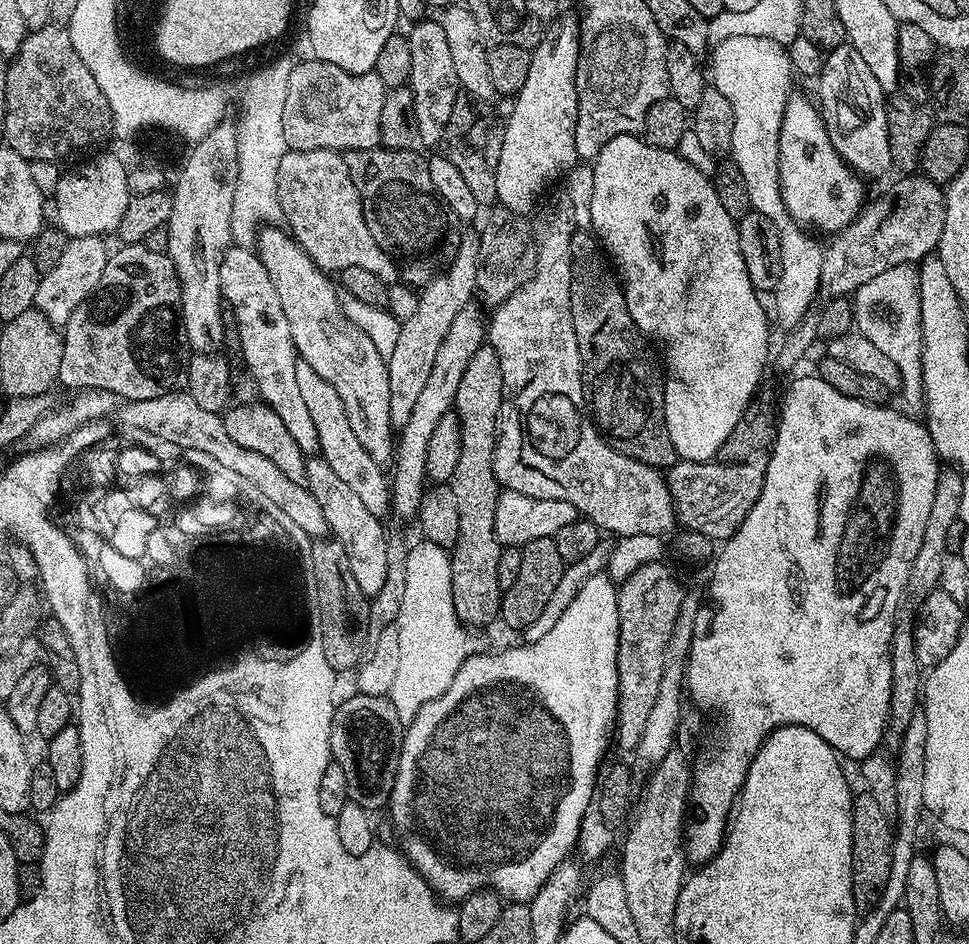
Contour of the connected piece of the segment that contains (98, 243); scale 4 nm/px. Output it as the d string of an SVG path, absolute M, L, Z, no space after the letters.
M99 236L71 237L66 250L62 250L58 266L41 275L34 308L51 324L57 326L67 324L70 314L74 314L80 303L91 296L98 282L102 282L102 270L106 270L106 262L110 255L110 248L107 248L104 242Z

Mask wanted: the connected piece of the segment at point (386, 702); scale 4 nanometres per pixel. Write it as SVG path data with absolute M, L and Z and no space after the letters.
M352 694L349 700L335 705L330 726L330 756L335 764L342 766L346 774L348 799L351 803L369 810L387 809L388 799L394 786L394 774L398 770L398 758L404 741L405 725L398 718L398 710L394 710L388 696L362 696Z

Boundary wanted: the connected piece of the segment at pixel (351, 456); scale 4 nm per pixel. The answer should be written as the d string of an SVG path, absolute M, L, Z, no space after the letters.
M297 359L296 373L302 402L306 402L306 410L310 412L310 419L314 422L314 430L318 430L319 455L328 463L330 470L334 470L334 474L338 474L338 478L342 478L342 482L350 486L351 492L366 505L370 514L387 517L392 504L389 477L382 465L374 462L374 458L370 458L370 454L362 450L350 421L346 419L346 406L342 406L342 398L338 398L334 386L330 386L330 382L325 382L314 369L306 366L304 360Z

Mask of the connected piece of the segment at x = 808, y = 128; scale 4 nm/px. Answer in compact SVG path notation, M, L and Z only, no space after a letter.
M789 95L784 111L784 121L780 131L780 189L782 202L801 228L827 234L839 234L860 215L866 203L865 181L850 170L844 172L800 172L800 168L820 168L824 160L820 156L804 156L799 144L817 144L820 148L829 147L828 131L819 107L804 96Z

